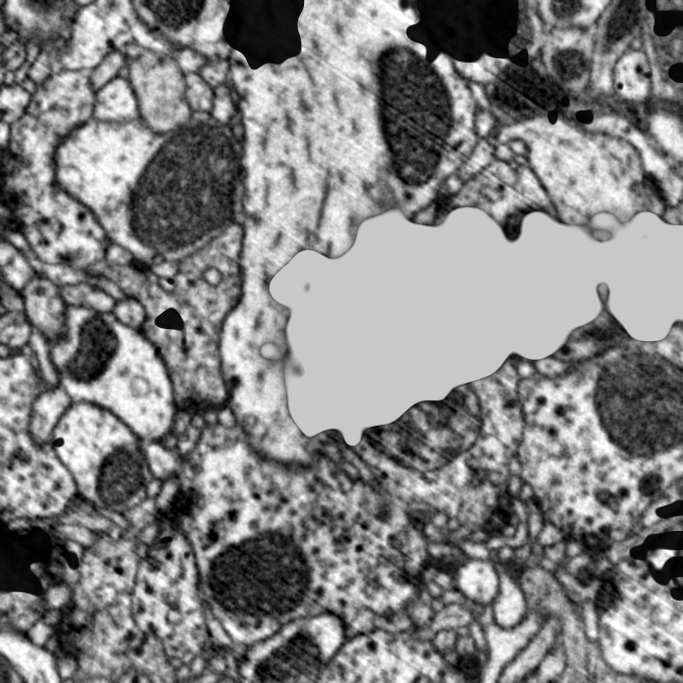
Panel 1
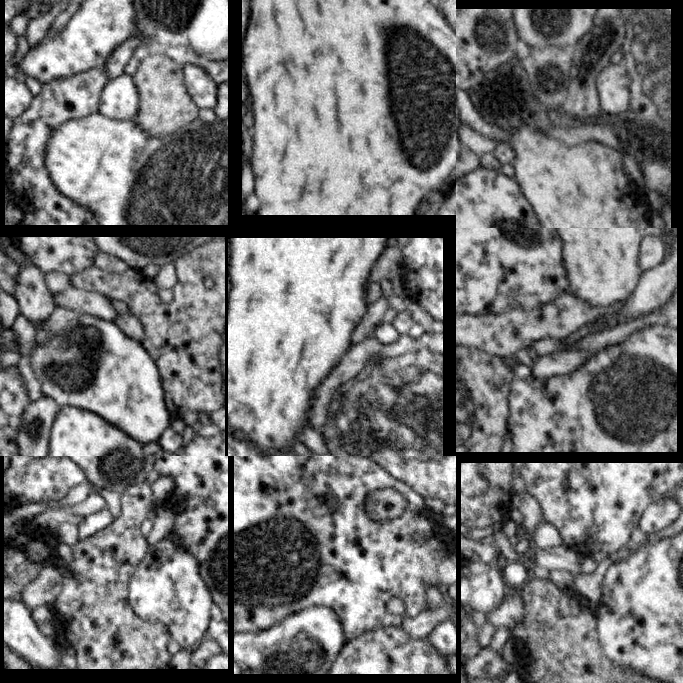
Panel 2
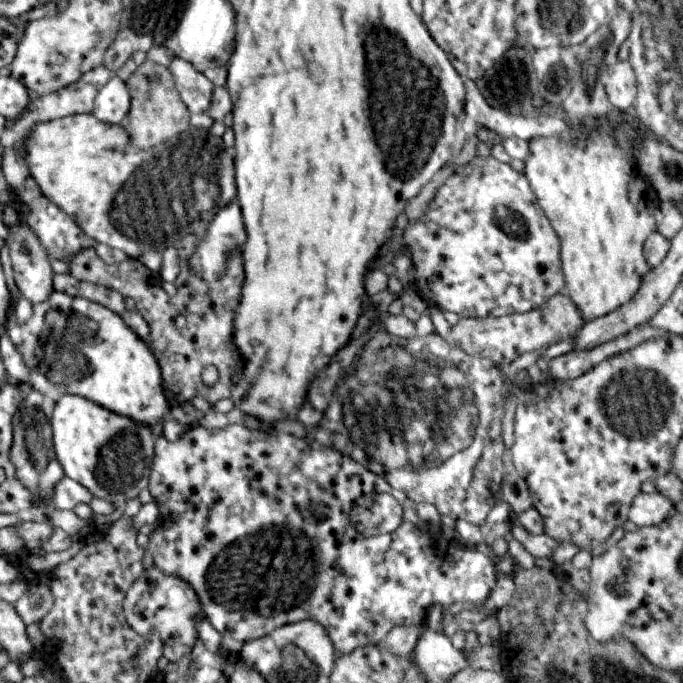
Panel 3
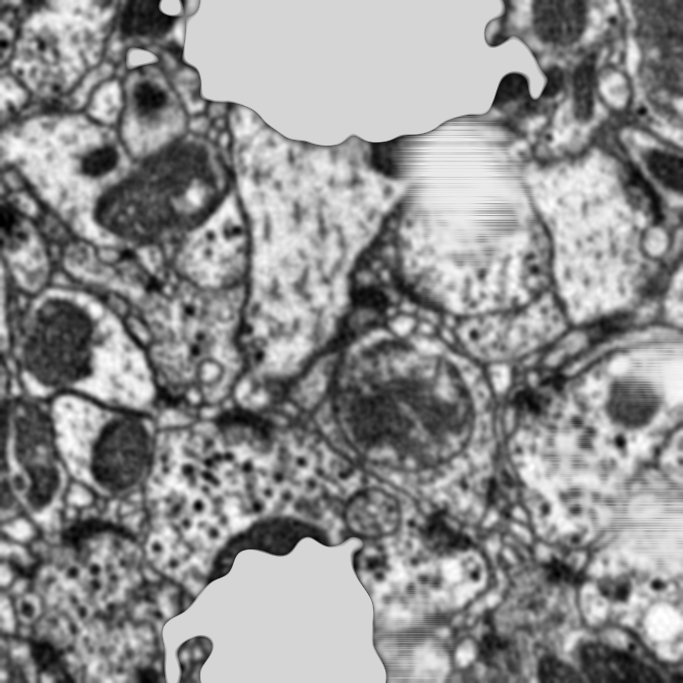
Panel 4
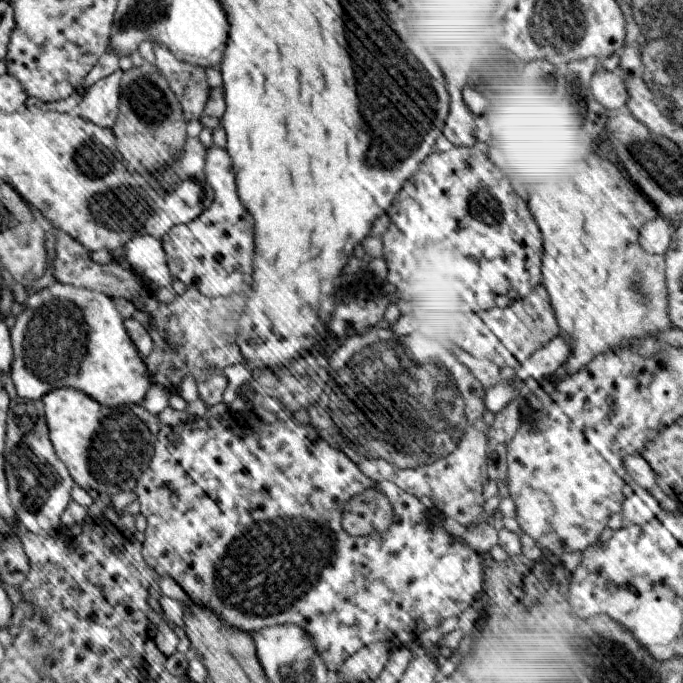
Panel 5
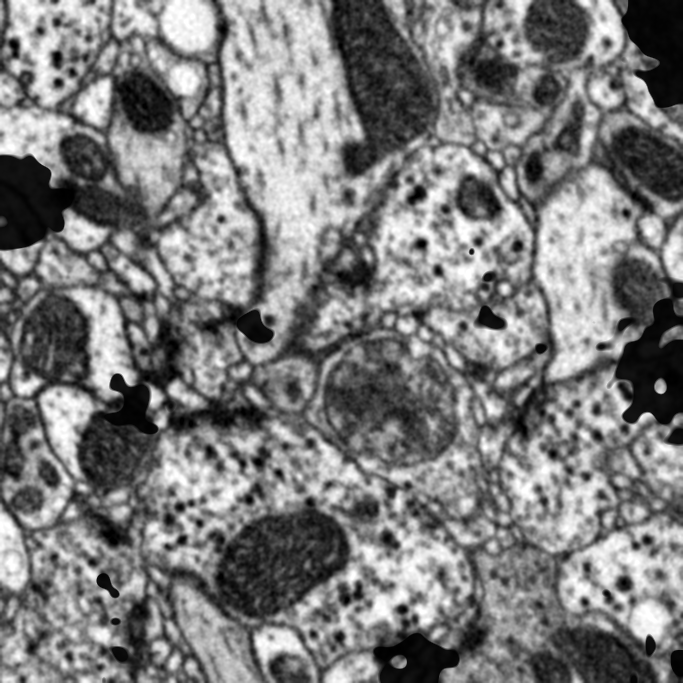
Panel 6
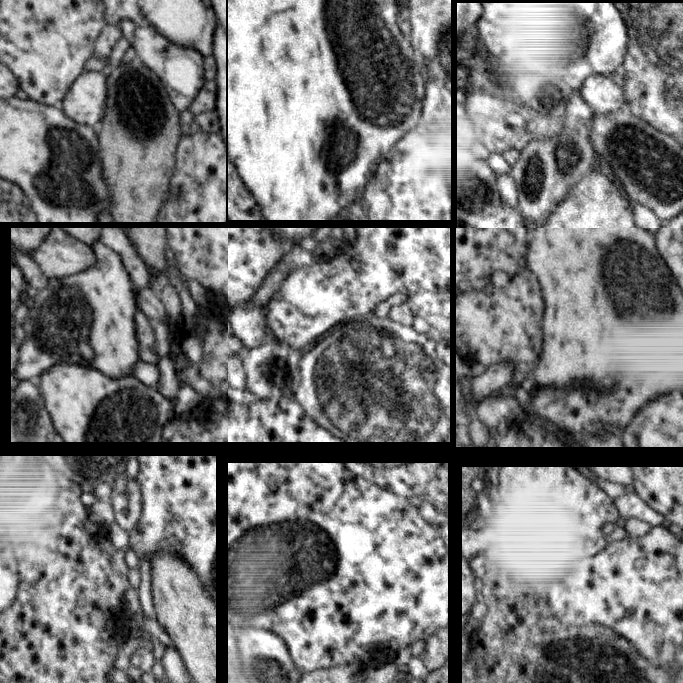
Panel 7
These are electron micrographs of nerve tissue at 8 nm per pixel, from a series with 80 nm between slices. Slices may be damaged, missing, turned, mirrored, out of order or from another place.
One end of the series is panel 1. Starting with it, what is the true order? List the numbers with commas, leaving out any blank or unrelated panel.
1, 2, 3, 4, 5, 6, 7

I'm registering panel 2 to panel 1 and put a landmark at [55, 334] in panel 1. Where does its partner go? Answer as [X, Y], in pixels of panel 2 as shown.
[51, 342]

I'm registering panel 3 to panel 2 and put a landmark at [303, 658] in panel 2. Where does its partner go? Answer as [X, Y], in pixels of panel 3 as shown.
[297, 668]

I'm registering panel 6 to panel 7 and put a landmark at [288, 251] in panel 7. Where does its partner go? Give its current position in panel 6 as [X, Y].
[294, 264]

